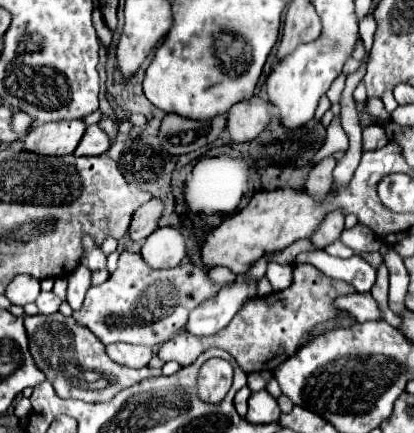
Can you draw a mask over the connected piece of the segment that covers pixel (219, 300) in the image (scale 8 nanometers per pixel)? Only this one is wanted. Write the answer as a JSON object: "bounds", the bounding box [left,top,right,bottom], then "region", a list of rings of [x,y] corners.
{"bounds":[185,276,257,336],"region":[[[237,276],[231,288],[223,288],[213,300],[203,302],[189,314],[189,322],[185,330],[191,332],[193,336],[213,336],[215,332],[223,330],[237,314],[241,304],[253,298],[255,294],[257,294],[255,282]]]}

